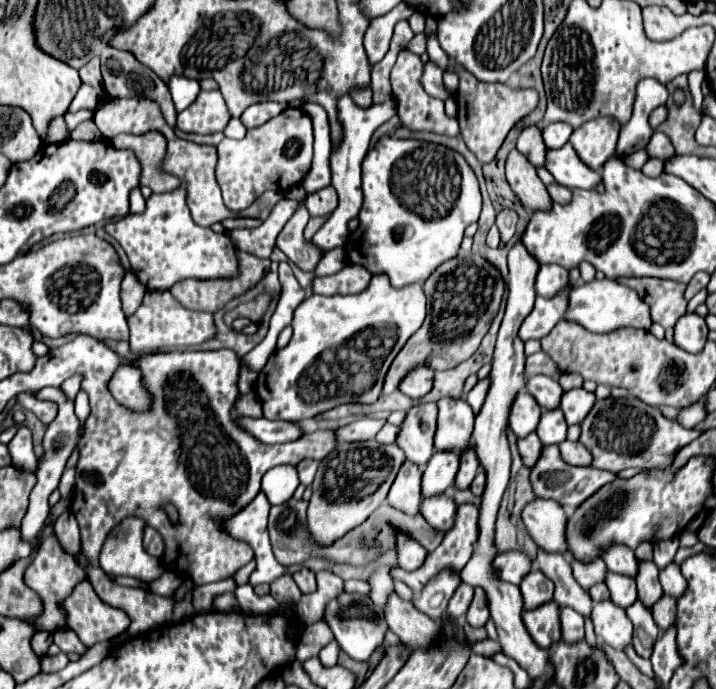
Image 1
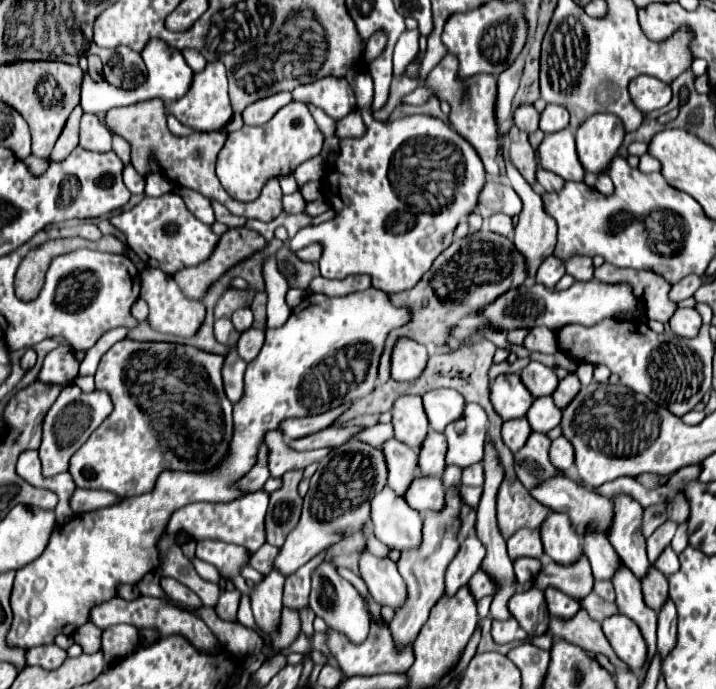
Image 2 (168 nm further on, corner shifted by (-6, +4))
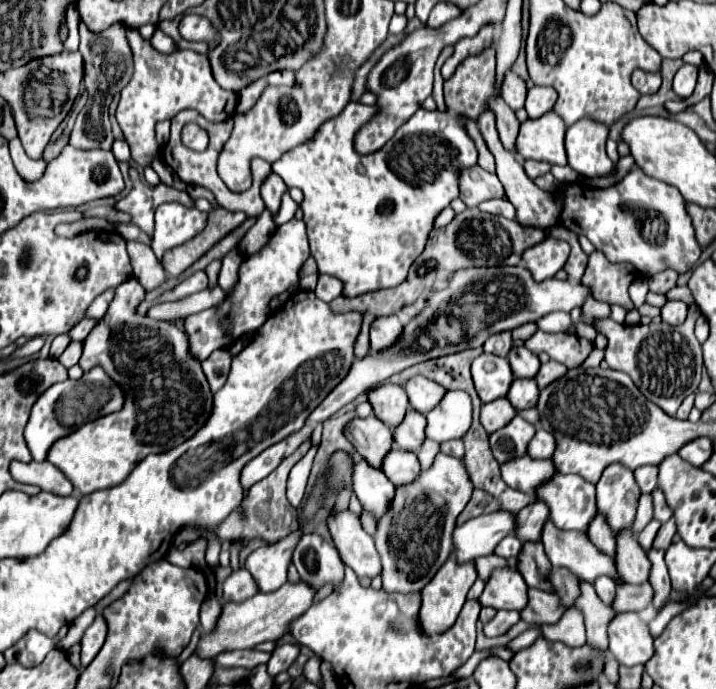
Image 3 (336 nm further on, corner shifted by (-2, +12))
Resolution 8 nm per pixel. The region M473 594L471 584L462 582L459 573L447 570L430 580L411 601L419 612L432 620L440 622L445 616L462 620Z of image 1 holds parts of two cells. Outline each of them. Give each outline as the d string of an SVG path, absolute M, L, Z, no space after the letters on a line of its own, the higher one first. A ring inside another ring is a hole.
M443 571L441 575L430 580L420 593L415 593L411 601L419 612L440 622L446 616L450 598L461 583L459 573Z
M465 582L459 584L452 598L449 600L445 615L457 620L462 620L467 612L467 608L471 604L473 594L474 587L472 587L471 584L465 584Z

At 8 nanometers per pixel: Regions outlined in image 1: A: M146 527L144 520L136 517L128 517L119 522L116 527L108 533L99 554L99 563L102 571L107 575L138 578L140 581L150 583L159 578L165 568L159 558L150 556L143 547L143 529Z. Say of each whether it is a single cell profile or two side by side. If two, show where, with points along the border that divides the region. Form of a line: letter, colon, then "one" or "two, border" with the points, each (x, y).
A: one

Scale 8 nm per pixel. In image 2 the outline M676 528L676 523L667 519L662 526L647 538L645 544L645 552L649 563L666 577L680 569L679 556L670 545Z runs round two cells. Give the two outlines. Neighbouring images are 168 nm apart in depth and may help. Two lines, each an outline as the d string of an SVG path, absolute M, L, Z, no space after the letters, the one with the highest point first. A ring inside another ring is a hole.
M667 519L662 526L654 531L646 540L645 552L651 565L654 565L658 556L664 551L666 546L670 545L671 540L676 532L677 525Z
M671 545L666 546L664 551L658 556L656 562L653 565L657 568L664 576L668 577L677 569L680 569L680 561L678 554L672 549Z

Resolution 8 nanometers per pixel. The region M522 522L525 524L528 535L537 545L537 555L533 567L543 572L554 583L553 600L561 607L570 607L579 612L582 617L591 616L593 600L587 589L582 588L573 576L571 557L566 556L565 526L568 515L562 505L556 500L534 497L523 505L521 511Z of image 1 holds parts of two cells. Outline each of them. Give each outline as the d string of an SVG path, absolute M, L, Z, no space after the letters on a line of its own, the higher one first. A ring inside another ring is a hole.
M534 497L523 505L522 522L537 547L566 554L565 526L568 515L556 500Z
M537 547L533 567L543 572L554 583L553 600L561 607L570 607L582 617L591 616L593 600L573 576L571 557L566 554L546 552Z

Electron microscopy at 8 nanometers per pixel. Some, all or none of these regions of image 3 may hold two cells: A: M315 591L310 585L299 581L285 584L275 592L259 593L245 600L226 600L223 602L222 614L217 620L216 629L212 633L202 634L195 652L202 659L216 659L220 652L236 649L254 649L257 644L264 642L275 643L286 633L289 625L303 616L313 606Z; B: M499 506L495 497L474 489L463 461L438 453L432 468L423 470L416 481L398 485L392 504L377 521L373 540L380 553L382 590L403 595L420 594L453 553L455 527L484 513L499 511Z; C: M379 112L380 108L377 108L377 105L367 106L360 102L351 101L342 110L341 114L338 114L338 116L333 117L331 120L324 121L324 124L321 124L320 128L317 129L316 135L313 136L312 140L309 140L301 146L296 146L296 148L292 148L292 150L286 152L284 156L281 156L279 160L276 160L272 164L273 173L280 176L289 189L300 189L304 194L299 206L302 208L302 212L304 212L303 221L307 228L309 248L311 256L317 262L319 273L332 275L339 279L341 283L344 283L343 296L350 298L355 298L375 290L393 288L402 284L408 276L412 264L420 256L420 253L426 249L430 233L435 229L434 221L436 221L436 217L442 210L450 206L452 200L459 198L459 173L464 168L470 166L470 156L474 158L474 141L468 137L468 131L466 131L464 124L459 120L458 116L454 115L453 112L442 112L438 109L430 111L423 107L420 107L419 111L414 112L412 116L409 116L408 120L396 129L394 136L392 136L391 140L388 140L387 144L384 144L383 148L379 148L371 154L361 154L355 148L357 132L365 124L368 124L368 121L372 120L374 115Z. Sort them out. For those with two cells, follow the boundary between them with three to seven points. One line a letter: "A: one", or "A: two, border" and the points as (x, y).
A: one
B: two, border (475, 489), (457, 516), (457, 524)
C: one

